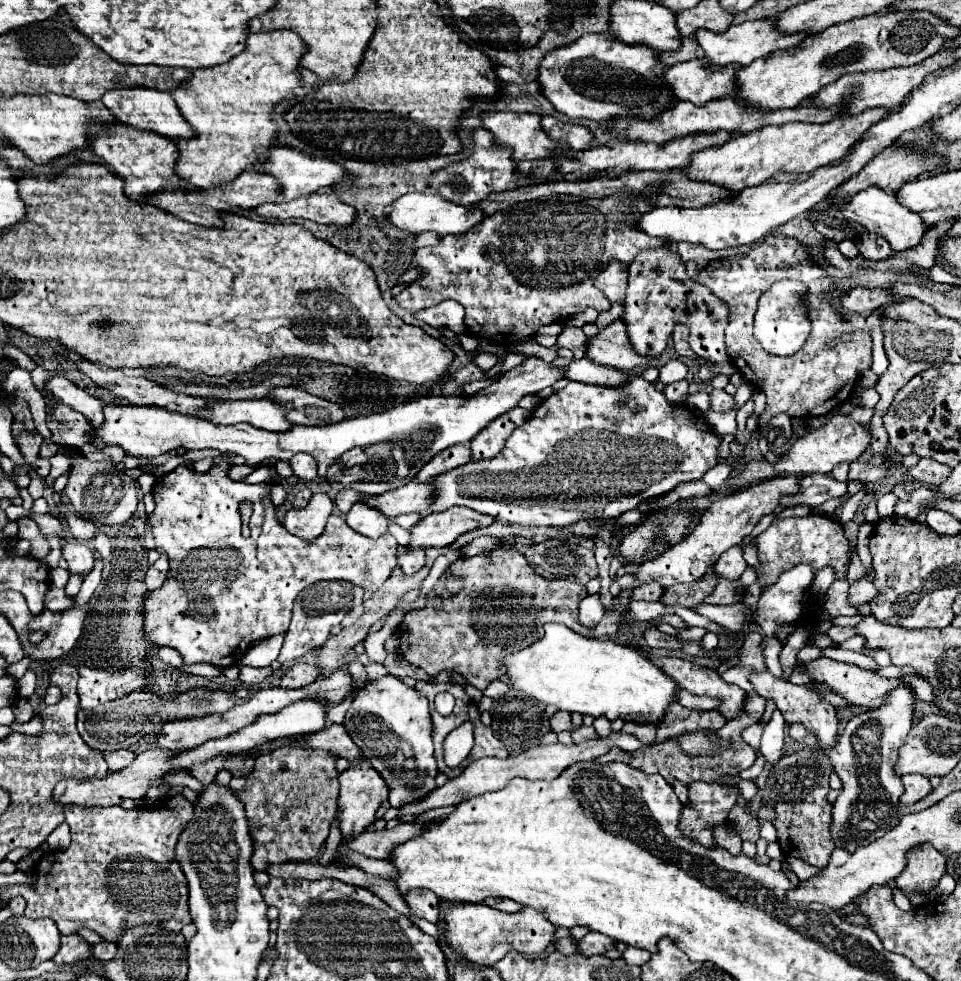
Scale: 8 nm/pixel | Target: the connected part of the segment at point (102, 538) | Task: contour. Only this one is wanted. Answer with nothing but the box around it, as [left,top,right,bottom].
[94,534,112,558]

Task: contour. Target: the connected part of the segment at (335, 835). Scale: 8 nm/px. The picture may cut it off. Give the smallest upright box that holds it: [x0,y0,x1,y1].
[319,817,342,866]

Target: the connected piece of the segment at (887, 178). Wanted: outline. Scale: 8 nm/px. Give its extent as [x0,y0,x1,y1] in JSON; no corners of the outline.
[838,148,940,200]

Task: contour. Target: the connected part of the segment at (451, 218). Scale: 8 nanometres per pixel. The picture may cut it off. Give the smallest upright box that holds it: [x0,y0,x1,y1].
[386,192,484,236]

